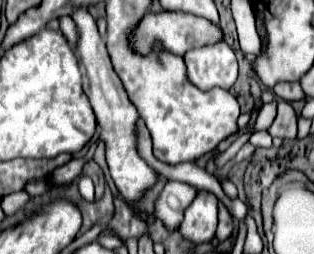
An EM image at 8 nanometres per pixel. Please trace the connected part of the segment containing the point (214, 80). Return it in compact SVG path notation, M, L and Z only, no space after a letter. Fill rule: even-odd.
M224 40L212 46L202 46L198 50L186 52L184 64L188 80L200 90L208 90L212 86L228 90L238 76L236 56Z

